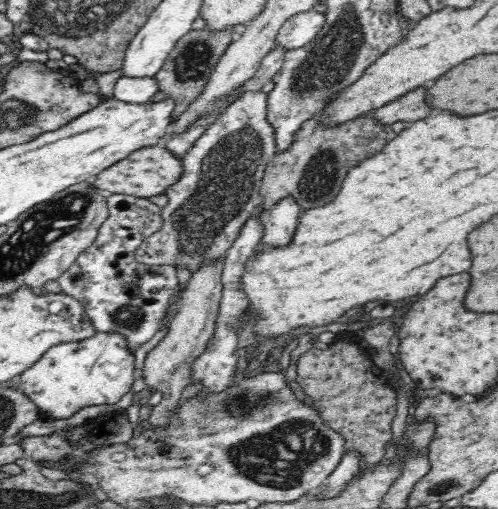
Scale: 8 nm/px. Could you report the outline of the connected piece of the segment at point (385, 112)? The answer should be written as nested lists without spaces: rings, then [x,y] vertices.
[[[419,86],[407,94],[403,94],[385,106],[371,111],[377,121],[384,124],[393,124],[397,120],[421,120],[431,112],[431,104],[427,104],[427,86]]]

